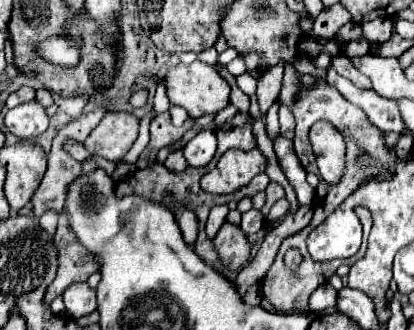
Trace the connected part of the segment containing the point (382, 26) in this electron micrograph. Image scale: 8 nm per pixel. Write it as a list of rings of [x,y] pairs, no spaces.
[[[375,18],[371,22],[365,22],[361,28],[363,28],[363,36],[369,38],[373,44],[383,44],[393,34],[391,20],[381,20],[381,18]]]

